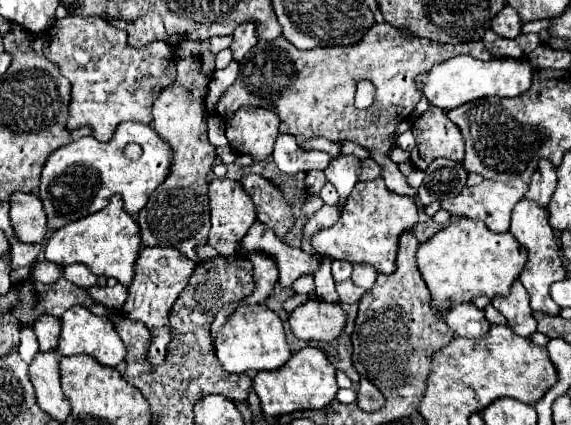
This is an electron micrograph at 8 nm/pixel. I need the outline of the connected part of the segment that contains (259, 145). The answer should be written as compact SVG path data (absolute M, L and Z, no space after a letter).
M239 108L227 120L225 136L237 154L249 154L255 160L265 160L273 154L279 134L279 118L265 108Z

